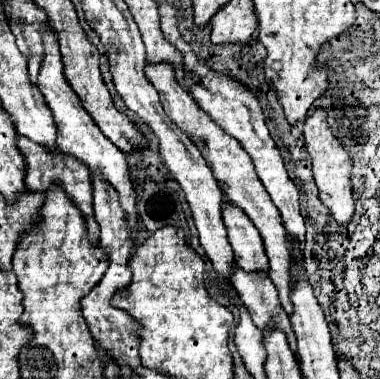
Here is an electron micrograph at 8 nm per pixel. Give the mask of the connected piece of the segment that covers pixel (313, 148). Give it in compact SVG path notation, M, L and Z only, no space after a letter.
M316 109L312 115L306 117L304 121L304 143L312 159L312 173L320 191L320 201L330 209L330 215L340 227L346 227L354 215L354 199L352 199L352 189L350 189L350 157L342 149L340 141L332 135L328 123L326 123L326 113L322 109Z

